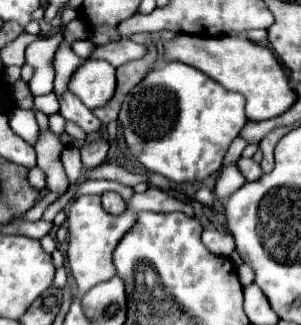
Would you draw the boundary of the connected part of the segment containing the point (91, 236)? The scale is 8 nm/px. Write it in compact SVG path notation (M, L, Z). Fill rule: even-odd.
M150 188L144 194L134 194L130 202L126 204L126 210L120 216L108 214L102 204L100 196L80 196L68 206L68 264L74 274L74 280L78 284L78 292L84 294L92 286L106 282L116 276L116 268L112 264L112 252L122 240L122 236L136 224L138 212L182 212L186 216L194 216L194 210L190 204L176 200L168 192L160 188Z

